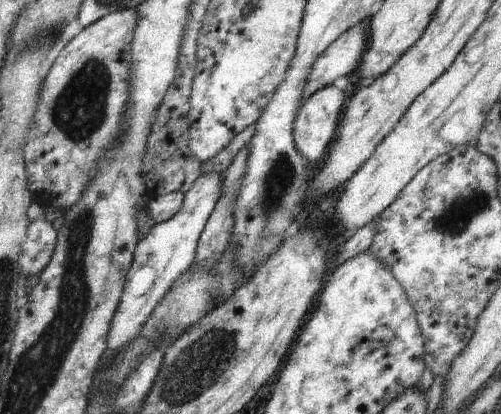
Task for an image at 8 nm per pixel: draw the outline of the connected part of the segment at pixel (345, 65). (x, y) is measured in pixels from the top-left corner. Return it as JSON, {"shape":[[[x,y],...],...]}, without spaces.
{"shape":[[[363,21],[349,27],[347,31],[337,41],[329,45],[329,49],[317,59],[317,63],[311,69],[311,75],[305,85],[305,95],[301,105],[315,95],[317,91],[324,87],[329,87],[337,81],[337,77],[349,76],[360,65],[361,55],[365,48],[365,35],[367,33],[363,27]]]}

